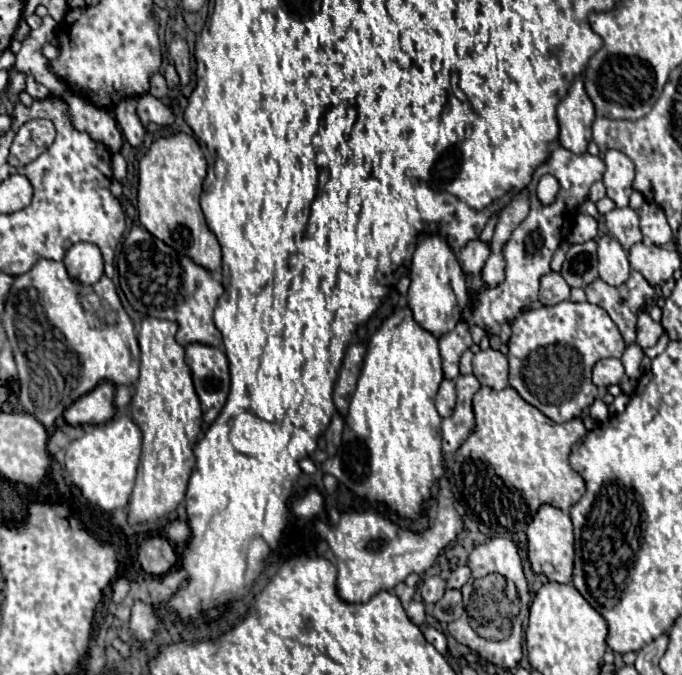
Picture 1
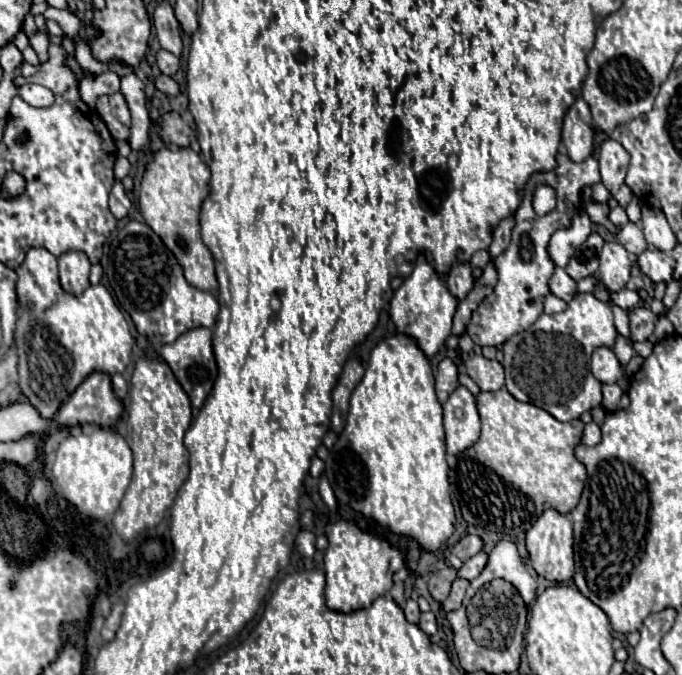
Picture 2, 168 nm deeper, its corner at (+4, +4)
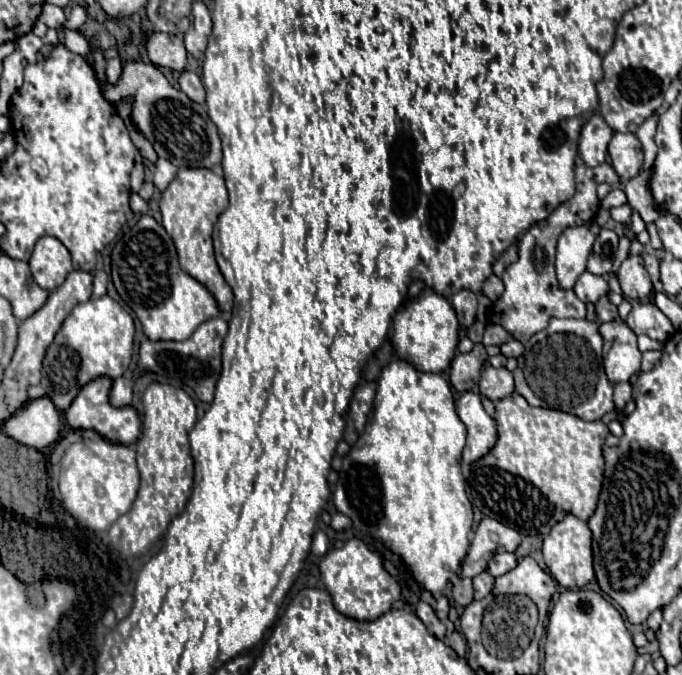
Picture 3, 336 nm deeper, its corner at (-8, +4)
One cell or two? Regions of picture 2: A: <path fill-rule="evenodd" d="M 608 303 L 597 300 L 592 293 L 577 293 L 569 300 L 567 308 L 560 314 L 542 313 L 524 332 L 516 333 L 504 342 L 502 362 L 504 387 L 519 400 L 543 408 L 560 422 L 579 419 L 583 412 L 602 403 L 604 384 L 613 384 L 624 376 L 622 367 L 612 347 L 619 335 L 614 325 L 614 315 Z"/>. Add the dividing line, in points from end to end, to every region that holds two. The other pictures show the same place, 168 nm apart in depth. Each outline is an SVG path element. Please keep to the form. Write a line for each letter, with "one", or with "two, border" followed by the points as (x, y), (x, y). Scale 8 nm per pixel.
A: two, border (611, 348), (609, 346), (599, 347), (590, 356), (588, 364), (592, 375), (602, 385)

